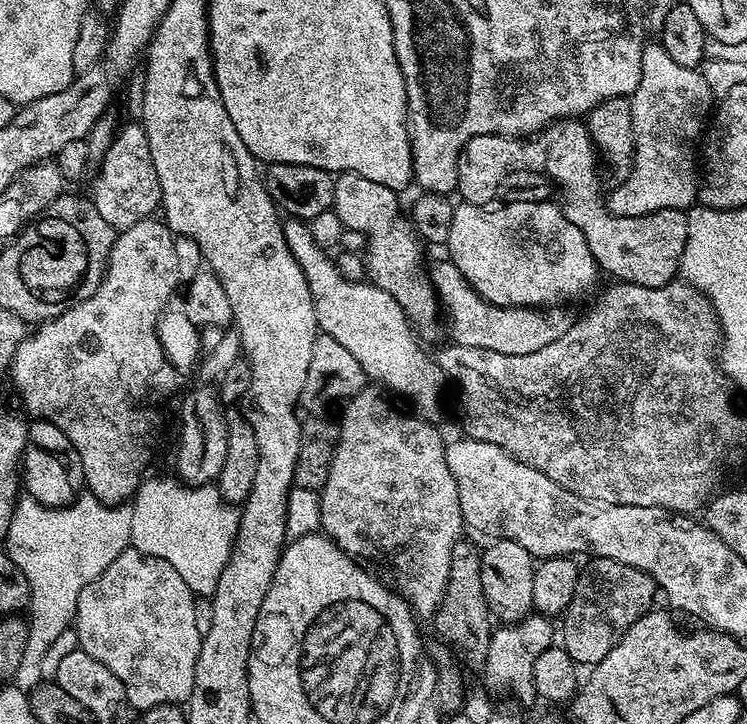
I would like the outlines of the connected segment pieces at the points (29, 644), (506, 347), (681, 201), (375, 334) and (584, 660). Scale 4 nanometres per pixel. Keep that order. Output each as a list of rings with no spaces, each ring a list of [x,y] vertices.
[[[81,494],[76,497],[73,504],[66,508],[48,508],[45,504],[39,504],[33,496],[21,495],[10,518],[8,533],[2,541],[3,551],[26,574],[26,582],[30,582],[32,602],[30,605],[30,623],[28,625],[28,641],[26,642],[26,654],[22,654],[22,662],[18,666],[18,674],[14,677],[14,686],[18,690],[31,693],[42,683],[42,658],[46,650],[57,641],[59,635],[65,635],[73,627],[76,618],[76,607],[82,590],[94,578],[118,558],[118,554],[129,551],[130,525],[133,513],[127,503],[103,504],[97,496]]]
[[[443,259],[430,268],[430,279],[436,287],[446,320],[448,316],[451,343],[463,348],[494,350],[498,354],[534,354],[534,350],[542,350],[542,346],[550,346],[550,342],[562,338],[562,334],[566,334],[566,330],[570,330],[574,323],[573,317],[568,317],[560,306],[552,306],[547,310],[494,306],[468,285],[462,270],[458,270],[451,259]]]
[[[659,42],[645,43],[642,50],[642,78],[638,78],[638,90],[634,90],[634,94],[630,97],[630,103],[632,106],[632,121],[634,122],[632,169],[626,178],[626,182],[616,184],[613,187],[613,192],[607,193],[606,203],[608,208],[612,211],[613,216],[645,216],[646,214],[654,214],[658,210],[687,210],[693,207],[697,203],[701,183],[701,173],[698,171],[698,145],[701,143],[706,125],[714,112],[714,97],[710,94],[710,86],[706,86],[703,71],[687,68],[680,65],[679,62],[674,62],[674,58],[670,58],[670,54],[666,54],[666,50]]]
[[[288,218],[283,221],[283,226],[286,246],[290,246],[298,266],[302,266],[302,274],[306,274],[306,286],[310,286],[317,329],[346,346],[346,350],[358,358],[369,381],[383,386],[389,393],[405,396],[423,419],[435,421],[440,412],[440,395],[444,392],[446,377],[435,359],[420,349],[417,333],[402,306],[398,306],[396,299],[377,284],[347,281],[339,272],[335,259],[314,242],[312,229],[305,221]]]
[[[601,556],[589,559],[583,565],[578,582],[574,586],[574,598],[570,598],[570,606],[564,612],[562,623],[564,623],[564,640],[562,647],[568,651],[570,658],[578,666],[594,666],[614,650],[614,646],[642,618],[647,612],[653,611],[652,599],[658,596],[658,589],[654,578],[634,566],[626,566],[626,562],[614,562],[614,558],[602,558]]]

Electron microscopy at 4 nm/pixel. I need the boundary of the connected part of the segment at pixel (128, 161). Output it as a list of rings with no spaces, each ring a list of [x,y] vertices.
[[[135,123],[128,124],[125,128],[123,125],[117,131],[112,145],[98,165],[100,173],[97,174],[90,193],[90,199],[98,214],[117,230],[149,219],[155,213],[152,211],[161,207],[158,170],[154,170],[154,162],[150,158],[150,146],[146,142],[143,123]]]

